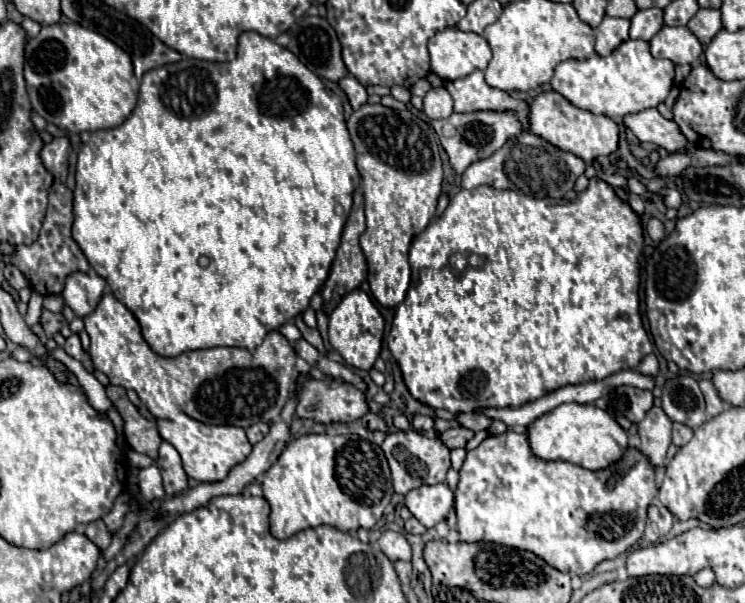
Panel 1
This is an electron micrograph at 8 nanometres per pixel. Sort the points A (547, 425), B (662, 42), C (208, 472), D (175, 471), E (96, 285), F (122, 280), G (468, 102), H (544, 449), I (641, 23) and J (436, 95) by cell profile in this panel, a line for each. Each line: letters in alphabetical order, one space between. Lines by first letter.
A H
B
C
D
E
F
G
I
J

